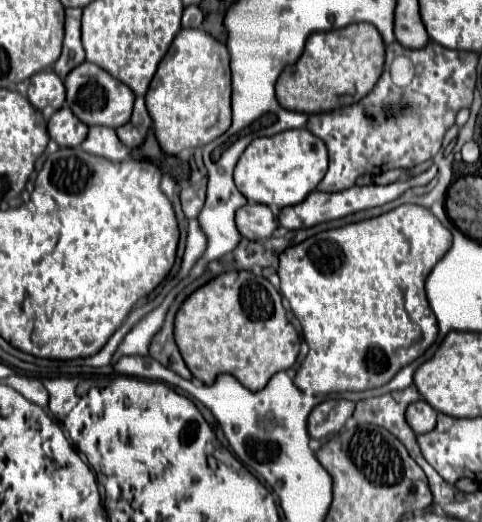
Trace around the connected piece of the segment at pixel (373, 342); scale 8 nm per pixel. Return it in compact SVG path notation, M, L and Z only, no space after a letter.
M402 204L382 216L320 232L280 254L280 290L300 320L310 346L294 384L306 394L362 392L390 382L406 364L422 356L438 336L424 282L434 264L450 250L452 234L424 206Z

